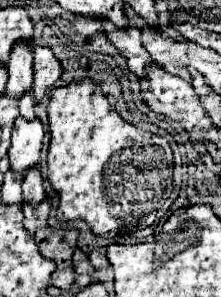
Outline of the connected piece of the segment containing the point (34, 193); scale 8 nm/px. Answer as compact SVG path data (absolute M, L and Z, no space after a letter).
M31 168L23 180L23 202L37 206L43 198L45 198L45 192L43 192L41 174L39 174L39 170Z

